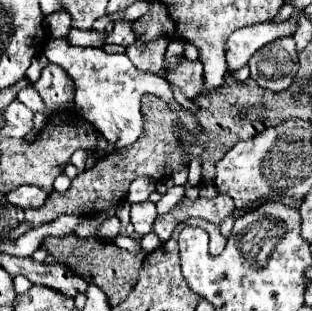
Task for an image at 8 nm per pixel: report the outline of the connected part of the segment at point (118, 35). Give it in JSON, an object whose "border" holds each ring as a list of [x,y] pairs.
{"border":[[[116,22],[116,28],[104,38],[104,44],[122,44],[122,46],[134,44],[136,36],[134,36],[132,24],[134,22]]]}

